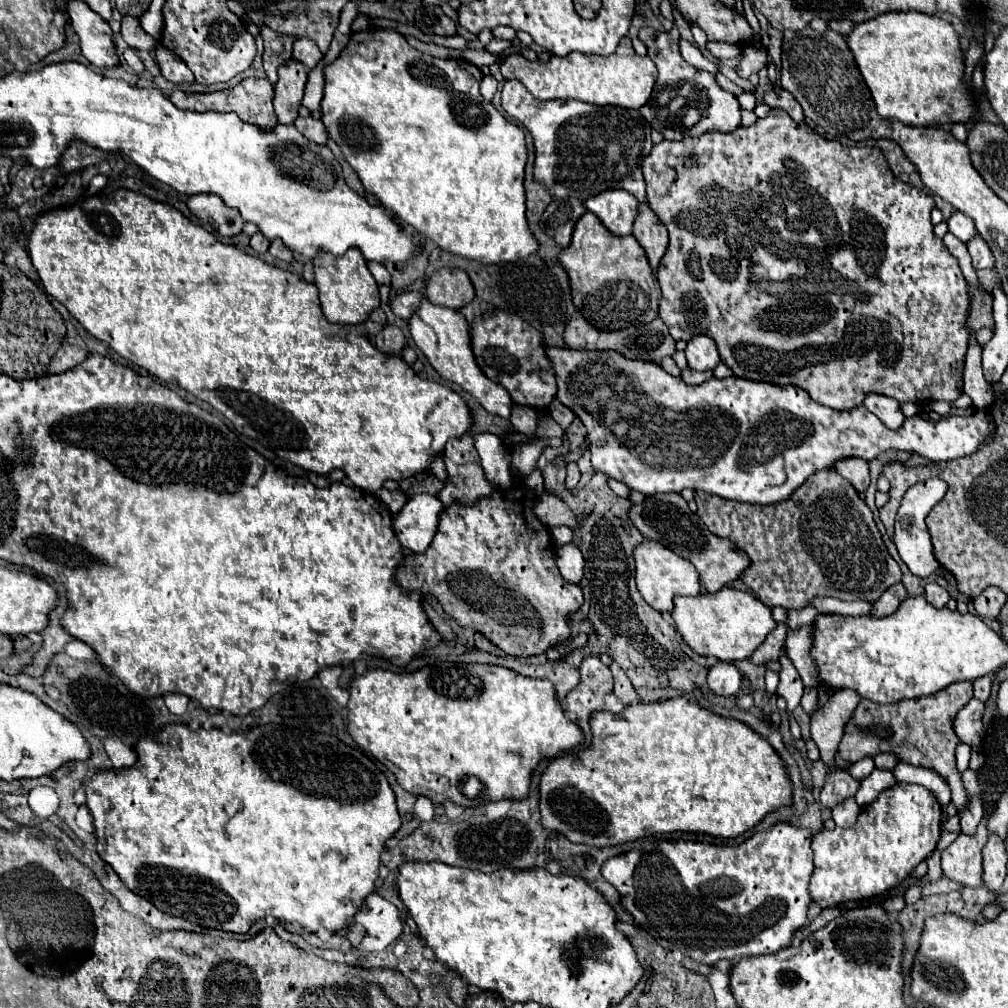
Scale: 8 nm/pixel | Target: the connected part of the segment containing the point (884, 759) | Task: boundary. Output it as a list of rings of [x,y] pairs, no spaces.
[[[880,753],[874,757],[874,761],[876,761],[878,769],[894,769],[898,765],[896,755],[892,755],[892,753]]]

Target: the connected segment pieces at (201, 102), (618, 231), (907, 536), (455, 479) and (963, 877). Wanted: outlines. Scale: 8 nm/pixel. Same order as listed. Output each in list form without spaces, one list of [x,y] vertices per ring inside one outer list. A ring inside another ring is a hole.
[[[250,77],[250,79],[240,81],[232,89],[224,89],[224,91],[216,91],[216,93],[184,93],[180,89],[174,89],[170,95],[170,101],[180,109],[202,111],[202,113],[204,111],[232,111],[232,113],[238,113],[238,117],[242,121],[254,123],[254,125],[270,131],[278,123],[276,115],[274,115],[274,107],[272,107],[272,97],[274,97],[274,91],[272,91],[272,85],[268,79]]]
[[[604,191],[600,195],[594,195],[592,199],[586,199],[584,205],[610,229],[610,233],[618,237],[632,233],[632,223],[638,213],[638,201],[632,199],[628,191]]]
[[[932,477],[932,479],[926,479],[914,487],[910,487],[906,493],[904,493],[904,499],[902,499],[902,505],[898,509],[898,515],[896,515],[896,531],[894,531],[894,543],[896,543],[896,549],[900,553],[900,559],[908,565],[908,569],[912,571],[912,575],[916,577],[928,577],[932,573],[936,573],[936,569],[940,567],[940,563],[934,559],[934,553],[932,553],[932,543],[930,543],[930,535],[926,531],[926,515],[928,511],[944,497],[948,485],[942,483],[940,477]]]
[[[472,435],[448,441],[444,451],[444,465],[450,475],[446,487],[438,495],[444,507],[450,507],[452,503],[470,507],[482,497],[490,497],[494,493],[492,485],[484,477]]]
[[[988,816],[980,821],[976,835],[960,833],[958,839],[942,851],[942,871],[948,879],[966,887],[982,885],[982,849],[988,841]]]

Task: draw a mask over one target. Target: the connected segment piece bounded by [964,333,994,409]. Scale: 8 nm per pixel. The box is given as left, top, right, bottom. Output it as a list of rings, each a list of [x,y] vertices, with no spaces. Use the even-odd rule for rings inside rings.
[[[976,333],[970,335],[970,347],[968,347],[966,365],[964,365],[964,393],[974,399],[974,407],[984,409],[984,407],[990,407],[990,403],[994,401],[994,393],[982,375],[980,349],[982,345],[976,341]]]

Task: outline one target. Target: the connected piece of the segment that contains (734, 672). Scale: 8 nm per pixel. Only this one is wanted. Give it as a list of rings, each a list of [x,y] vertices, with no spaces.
[[[718,661],[708,671],[708,685],[716,695],[736,695],[742,685],[742,675],[734,665]]]

